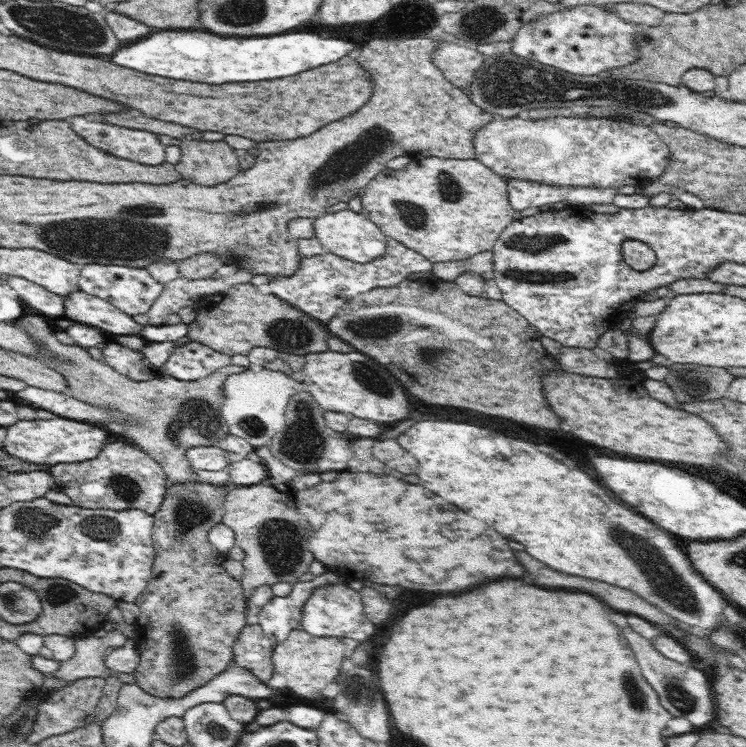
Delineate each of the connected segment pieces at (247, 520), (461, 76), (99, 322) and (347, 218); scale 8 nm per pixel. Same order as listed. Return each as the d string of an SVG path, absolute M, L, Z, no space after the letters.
M265 482L238 486L226 495L222 523L235 532L235 546L245 553L245 558L240 562L246 570L242 576L246 596L263 585L272 587L280 582L297 583L298 578L308 573L310 564L315 561L312 552L306 548L306 540L294 526L298 520L292 506L294 500L288 506L286 496L288 494L278 492Z
M444 40L438 42L438 48L434 48L431 54L432 64L453 86L460 89L470 87L485 59L476 48Z
M80 290L70 293L64 299L65 318L74 322L96 326L108 336L139 335L144 328L129 314L122 312L112 303L86 294Z
M346 209L335 213L326 213L324 216L313 219L314 234L326 252L334 253L343 259L355 263L366 264L386 252L386 235L368 217L361 212Z

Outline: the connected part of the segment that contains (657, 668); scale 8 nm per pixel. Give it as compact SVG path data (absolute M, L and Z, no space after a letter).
M606 608L606 610L608 610L608 616L612 618L612 622L616 622L616 626L622 630L622 634L626 636L626 640L630 642L630 646L632 646L632 650L636 654L636 660L638 660L638 664L642 668L644 678L650 682L650 686L660 696L660 704L668 712L672 713L672 716L685 716L694 727L706 726L709 720L714 720L717 717L716 712L714 712L714 704L710 701L710 680L704 677L701 670L688 667L681 662L664 657L660 651L654 650L654 646L652 646L650 640L642 638L640 634L636 634L630 628L630 624L626 622L624 614L618 614L612 608Z

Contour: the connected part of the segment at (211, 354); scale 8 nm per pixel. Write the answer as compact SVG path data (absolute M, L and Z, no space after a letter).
M191 341L174 350L160 367L163 374L178 380L193 381L200 380L229 364L230 356L227 354Z

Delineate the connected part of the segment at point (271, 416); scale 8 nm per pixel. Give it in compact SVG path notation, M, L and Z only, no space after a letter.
M265 366L248 368L226 379L220 414L234 436L246 439L254 448L269 446L286 424L286 408L290 396L304 390L306 387L302 380L294 379L282 371L270 370Z

